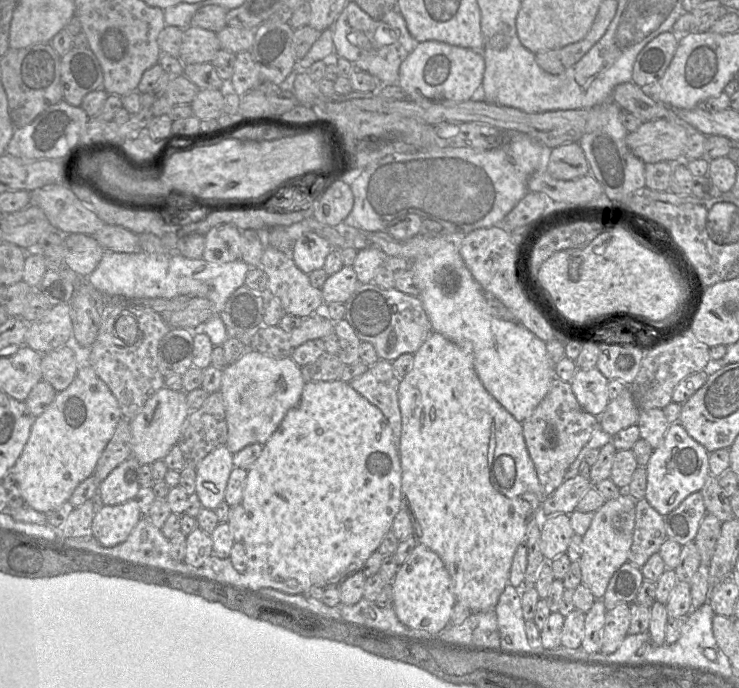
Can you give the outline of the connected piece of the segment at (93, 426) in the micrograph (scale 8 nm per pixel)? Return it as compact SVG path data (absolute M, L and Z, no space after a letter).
M79 368L73 382L58 392L49 407L34 419L28 441L13 466L16 487L24 498L24 504L47 513L67 502L76 487L95 472L97 462L122 418L117 399L94 368Z

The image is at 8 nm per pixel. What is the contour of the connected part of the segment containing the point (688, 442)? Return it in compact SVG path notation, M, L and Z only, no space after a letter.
M671 423L665 436L647 463L645 499L661 515L666 516L690 494L700 491L709 474L709 452L694 440L679 423Z

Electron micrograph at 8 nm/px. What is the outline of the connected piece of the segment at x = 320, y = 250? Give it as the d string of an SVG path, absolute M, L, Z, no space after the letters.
M312 231L304 232L295 242L291 253L296 266L306 274L322 269L333 247Z

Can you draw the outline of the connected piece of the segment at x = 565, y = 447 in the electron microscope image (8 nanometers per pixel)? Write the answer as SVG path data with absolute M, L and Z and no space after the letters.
M555 376L546 396L522 422L526 447L545 497L551 495L564 482L566 471L598 427L599 417L588 413L580 406L570 382Z

